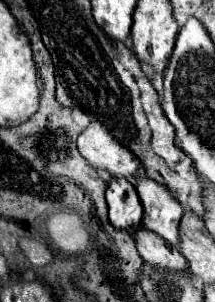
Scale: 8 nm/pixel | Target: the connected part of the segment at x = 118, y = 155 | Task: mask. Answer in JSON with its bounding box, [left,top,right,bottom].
[77,122,139,184]

